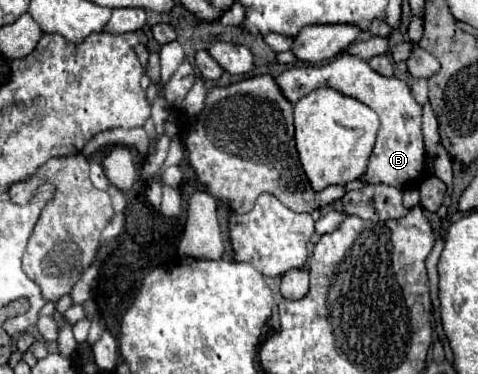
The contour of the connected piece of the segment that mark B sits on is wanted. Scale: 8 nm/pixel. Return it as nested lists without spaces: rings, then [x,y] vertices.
[[[339,55],[323,65],[291,67],[277,77],[277,85],[293,105],[317,87],[331,87],[347,97],[353,97],[365,103],[379,115],[381,119],[379,137],[377,137],[367,173],[361,177],[365,183],[385,183],[399,189],[407,189],[407,187],[419,185],[427,177],[425,147],[423,147],[423,133],[421,133],[421,105],[413,99],[411,89],[407,87],[405,81],[375,73],[369,67],[369,63],[365,63],[359,57]]]

